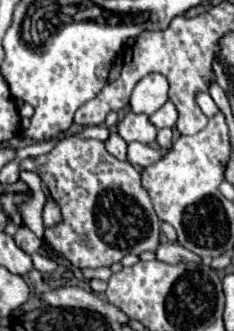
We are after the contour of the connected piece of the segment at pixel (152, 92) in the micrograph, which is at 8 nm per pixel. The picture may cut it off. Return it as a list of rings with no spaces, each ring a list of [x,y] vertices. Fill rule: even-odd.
[[[147,74],[133,88],[133,94],[131,94],[131,100],[129,100],[131,110],[135,114],[149,114],[151,116],[153,112],[157,112],[169,100],[167,92],[169,92],[169,84],[167,84],[165,76]]]

